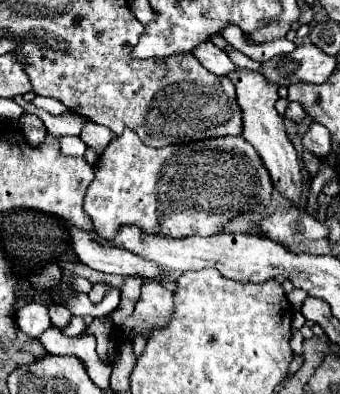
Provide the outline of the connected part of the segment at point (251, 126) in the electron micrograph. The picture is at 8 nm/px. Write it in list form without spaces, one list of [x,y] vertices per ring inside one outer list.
[[[237,67],[237,71],[231,71],[227,77],[237,89],[237,103],[243,111],[243,137],[255,147],[255,151],[263,159],[263,165],[267,167],[275,187],[291,203],[295,203],[301,195],[301,179],[303,177],[301,177],[301,167],[299,167],[299,155],[287,137],[283,117],[275,109],[275,103],[279,99],[279,95],[277,95],[279,87],[271,85],[261,73],[251,71],[251,69],[241,69],[241,67]]]

